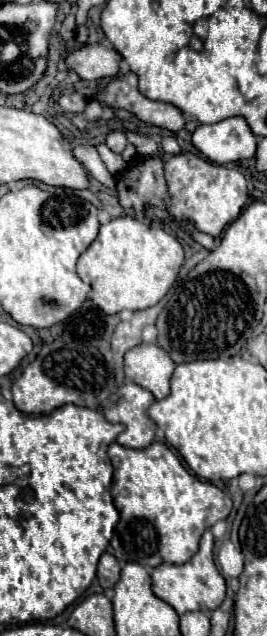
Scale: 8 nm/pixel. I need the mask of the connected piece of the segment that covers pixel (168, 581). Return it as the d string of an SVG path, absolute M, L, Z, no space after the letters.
M210 530L204 532L200 540L200 550L186 564L180 564L180 566L160 564L158 568L152 570L150 576L152 576L152 592L160 600L166 600L166 604L170 604L178 612L178 616L182 616L184 612L196 612L196 610L212 612L222 604L226 596L224 578L214 564L214 538Z

